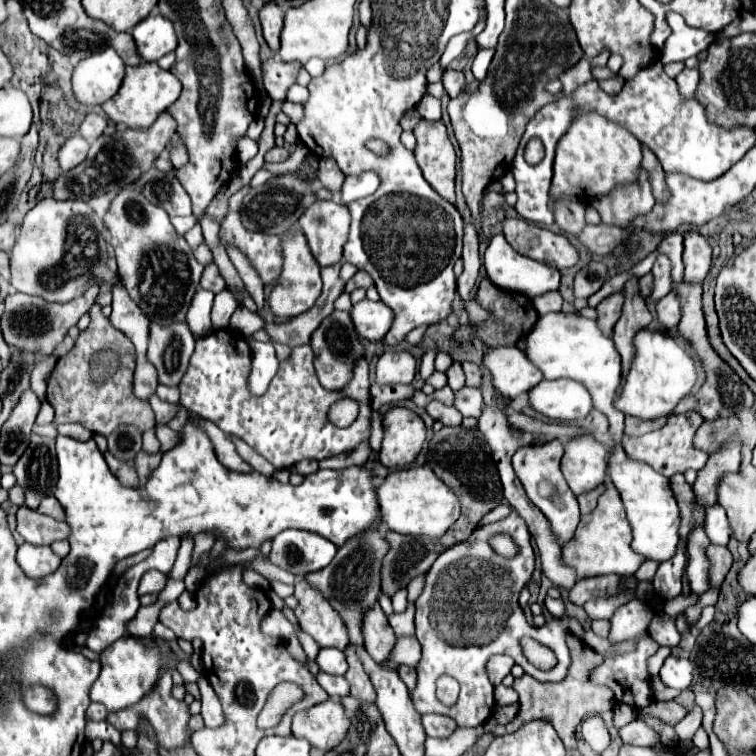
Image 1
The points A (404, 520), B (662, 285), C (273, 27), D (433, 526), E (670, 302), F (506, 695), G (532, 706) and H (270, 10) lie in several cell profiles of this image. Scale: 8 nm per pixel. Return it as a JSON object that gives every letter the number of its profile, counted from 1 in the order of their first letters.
{"A":1,"B":2,"C":3,"D":1,"E":4,"F":5,"G":6,"H":3}

